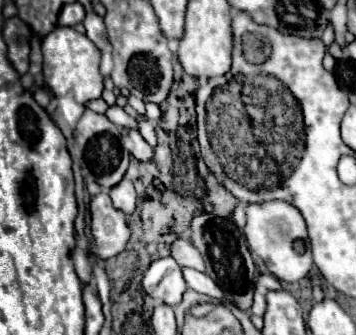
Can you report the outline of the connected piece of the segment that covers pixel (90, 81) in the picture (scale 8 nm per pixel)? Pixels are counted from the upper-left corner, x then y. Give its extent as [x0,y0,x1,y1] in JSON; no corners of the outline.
[43,26,103,104]

